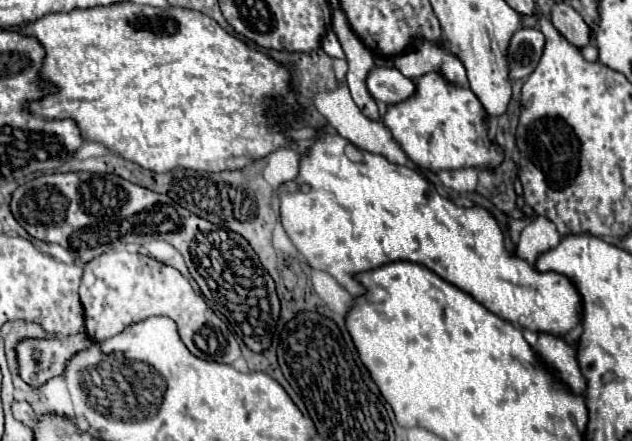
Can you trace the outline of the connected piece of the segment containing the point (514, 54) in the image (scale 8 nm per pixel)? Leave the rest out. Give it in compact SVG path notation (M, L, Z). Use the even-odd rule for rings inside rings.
M523 27L515 31L509 45L509 69L511 79L523 79L531 75L541 59L545 37L537 27Z

